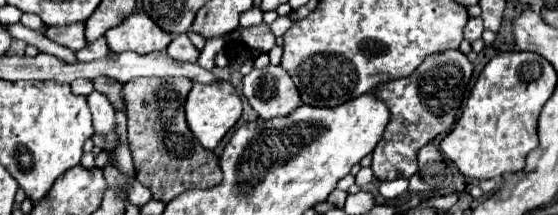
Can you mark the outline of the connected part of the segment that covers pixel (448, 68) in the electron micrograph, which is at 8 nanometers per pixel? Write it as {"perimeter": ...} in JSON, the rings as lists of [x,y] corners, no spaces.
{"perimeter":[[[442,51],[424,59],[424,63],[414,71],[414,75],[392,79],[374,87],[374,95],[386,103],[390,111],[390,121],[382,139],[374,149],[372,171],[380,181],[410,179],[418,171],[416,155],[418,151],[434,141],[440,133],[452,129],[462,97],[466,95],[472,77],[472,63],[460,51]]]}

